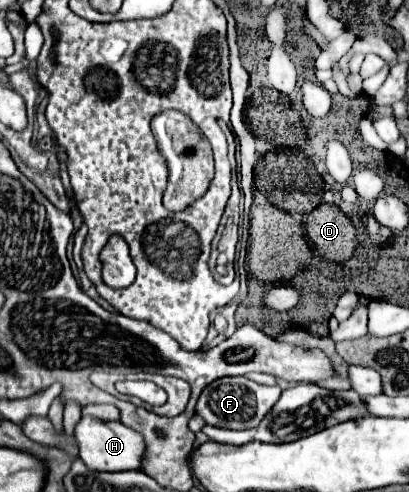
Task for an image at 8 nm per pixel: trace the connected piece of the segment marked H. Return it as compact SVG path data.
M81 417L81 421L75 427L75 441L81 447L79 457L91 471L127 471L127 469L139 469L141 455L145 449L143 437L125 427L123 423L103 423L95 417Z

